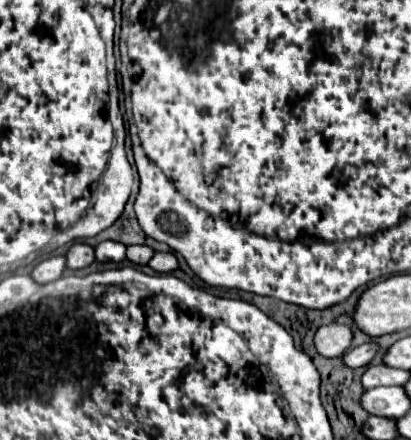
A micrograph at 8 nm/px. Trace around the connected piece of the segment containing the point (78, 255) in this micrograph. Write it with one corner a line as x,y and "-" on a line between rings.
74,243
66,253
66,265
70,269
82,269
94,261
94,247
86,243

